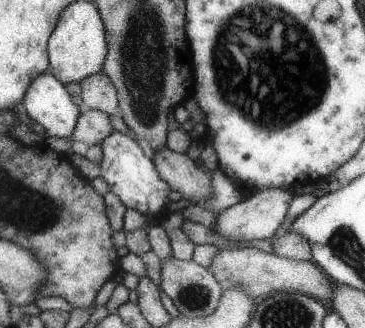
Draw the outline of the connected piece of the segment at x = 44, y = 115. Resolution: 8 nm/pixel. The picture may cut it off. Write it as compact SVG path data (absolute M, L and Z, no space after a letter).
M49 69L31 80L29 87L26 89L26 94L21 100L20 108L26 112L30 120L43 128L45 138L51 136L55 136L55 138L69 137L74 131L74 127L77 126L78 116L81 114L81 111L73 104L71 96L67 94L66 87L55 80Z

